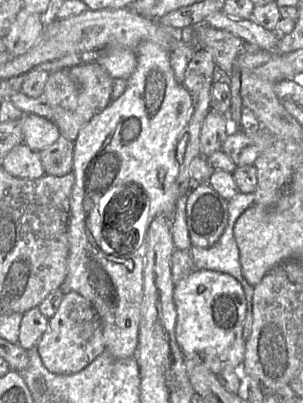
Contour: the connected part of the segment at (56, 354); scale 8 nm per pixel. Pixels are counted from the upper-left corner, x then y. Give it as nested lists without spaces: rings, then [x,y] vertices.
[[[66,292],[57,312],[48,319],[47,329],[38,341],[36,349],[44,366],[50,372],[59,375],[77,373],[100,356],[106,350],[102,323],[91,303],[77,292]]]

